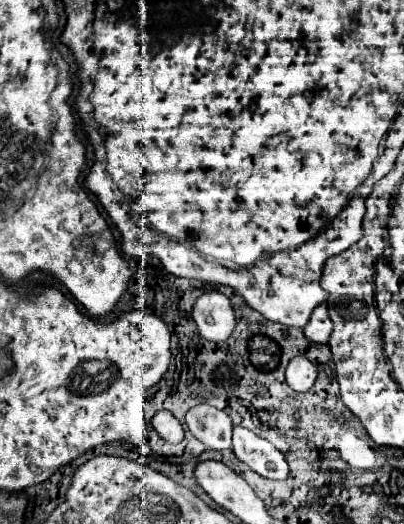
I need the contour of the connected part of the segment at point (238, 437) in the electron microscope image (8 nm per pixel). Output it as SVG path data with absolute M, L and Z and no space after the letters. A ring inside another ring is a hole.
M233 429L233 453L261 477L285 479L289 473L283 453L249 429Z

